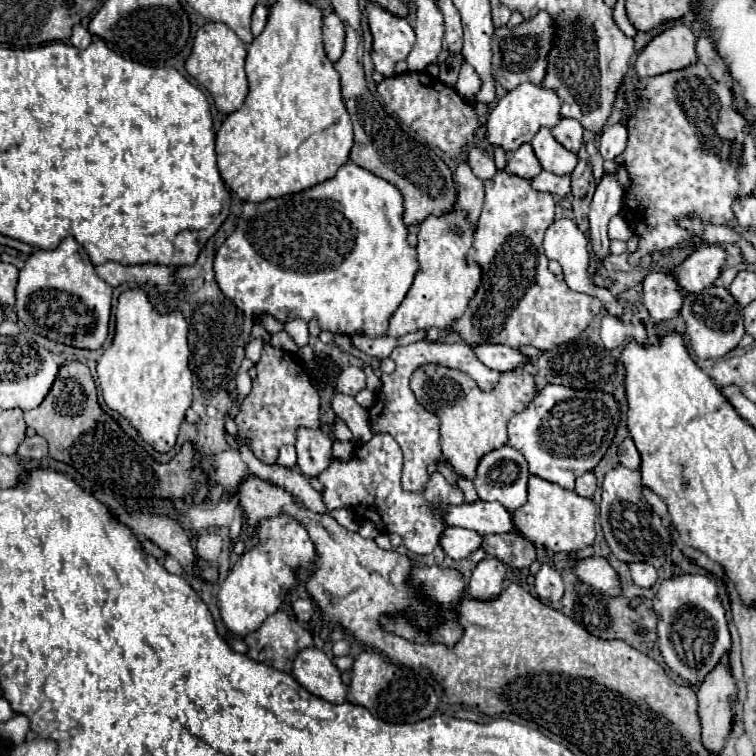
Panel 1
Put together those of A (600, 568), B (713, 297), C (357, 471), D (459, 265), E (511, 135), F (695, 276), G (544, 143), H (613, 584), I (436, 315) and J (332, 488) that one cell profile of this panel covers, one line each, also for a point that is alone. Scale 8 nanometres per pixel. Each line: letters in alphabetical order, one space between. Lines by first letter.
A H
B
C J
D I
E
F
G

